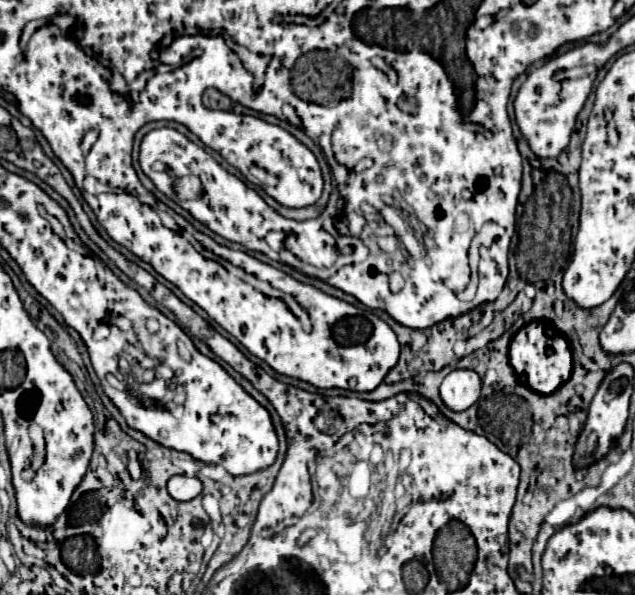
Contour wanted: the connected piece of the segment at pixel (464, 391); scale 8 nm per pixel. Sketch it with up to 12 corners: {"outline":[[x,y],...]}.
{"outline":[[455,369],[441,383],[451,411],[469,409],[481,393],[475,371]]}

